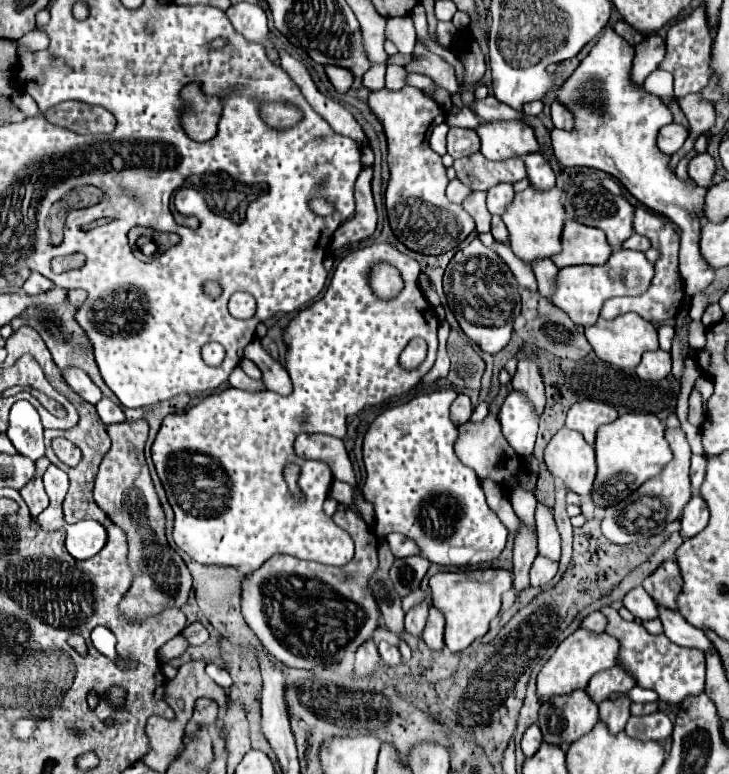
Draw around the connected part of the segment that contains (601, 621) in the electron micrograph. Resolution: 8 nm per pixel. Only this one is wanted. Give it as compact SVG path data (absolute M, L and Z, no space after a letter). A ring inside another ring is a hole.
M591 612L589 616L585 616L585 618L583 618L581 626L583 626L585 630L593 630L593 632L603 632L603 630L605 630L603 626L607 626L607 618L605 618L603 614L599 614L599 612Z

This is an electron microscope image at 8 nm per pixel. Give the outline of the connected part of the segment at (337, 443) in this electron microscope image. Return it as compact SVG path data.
M301 434L295 440L295 452L305 459L327 462L337 480L357 486L355 472L347 456L347 450L343 446L343 440L335 436L323 436L323 434Z

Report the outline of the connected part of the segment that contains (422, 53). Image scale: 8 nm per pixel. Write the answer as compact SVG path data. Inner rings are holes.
M419 42L415 46L415 56L417 56L417 60L407 64L407 72L417 72L417 74L429 76L437 86L445 88L449 94L457 94L461 90L461 86L457 84L453 66L449 66L443 58L439 58L437 54L431 54Z

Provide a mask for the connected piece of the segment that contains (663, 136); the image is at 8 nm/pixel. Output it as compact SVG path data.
M667 124L667 126L663 126L659 130L657 146L659 146L659 150L663 154L671 156L671 154L675 154L683 146L683 142L687 140L687 136L689 136L689 132L681 124Z

